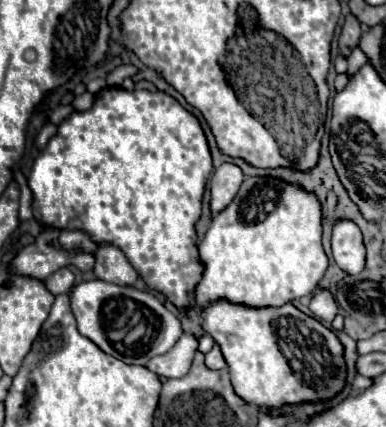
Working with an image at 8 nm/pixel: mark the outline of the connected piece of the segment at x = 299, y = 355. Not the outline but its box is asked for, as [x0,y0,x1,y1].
[199,298,345,408]

